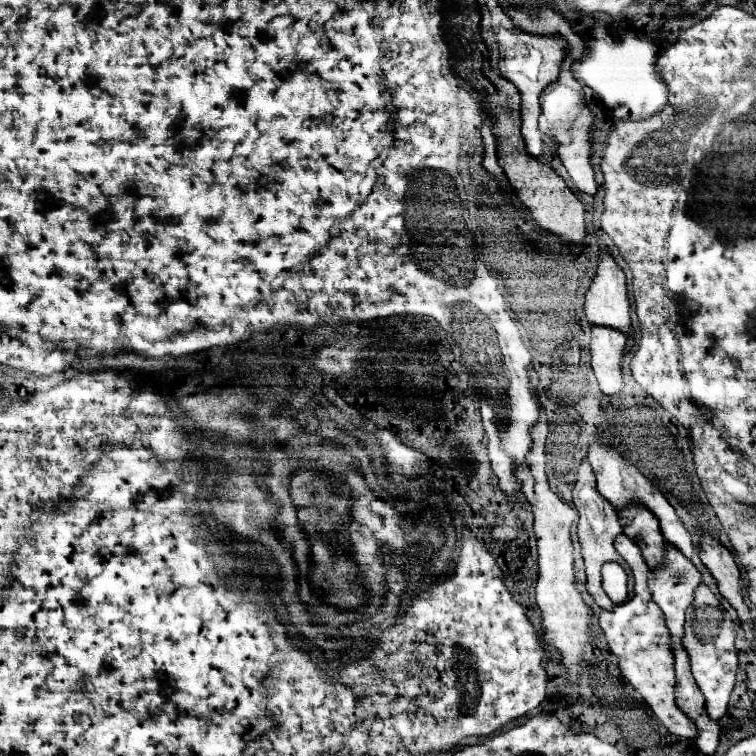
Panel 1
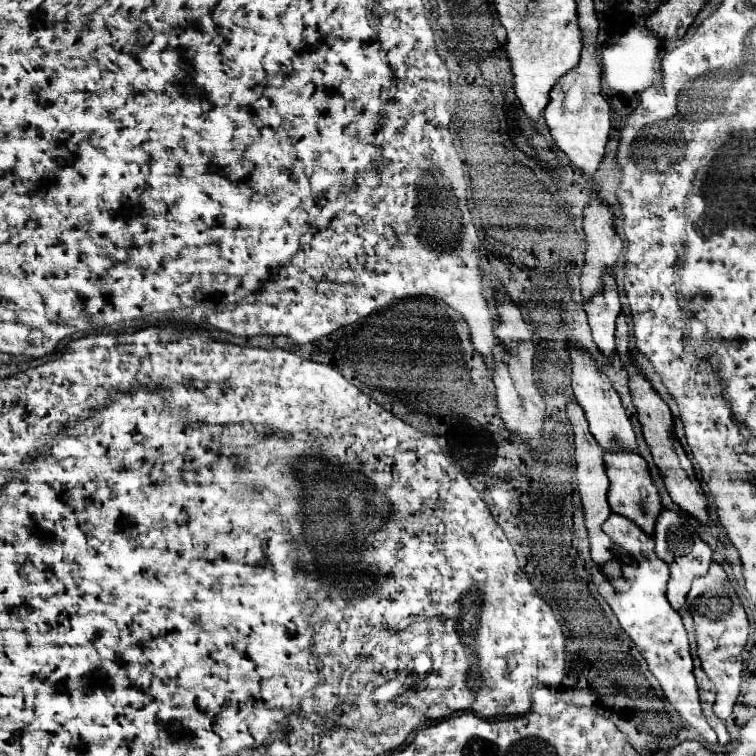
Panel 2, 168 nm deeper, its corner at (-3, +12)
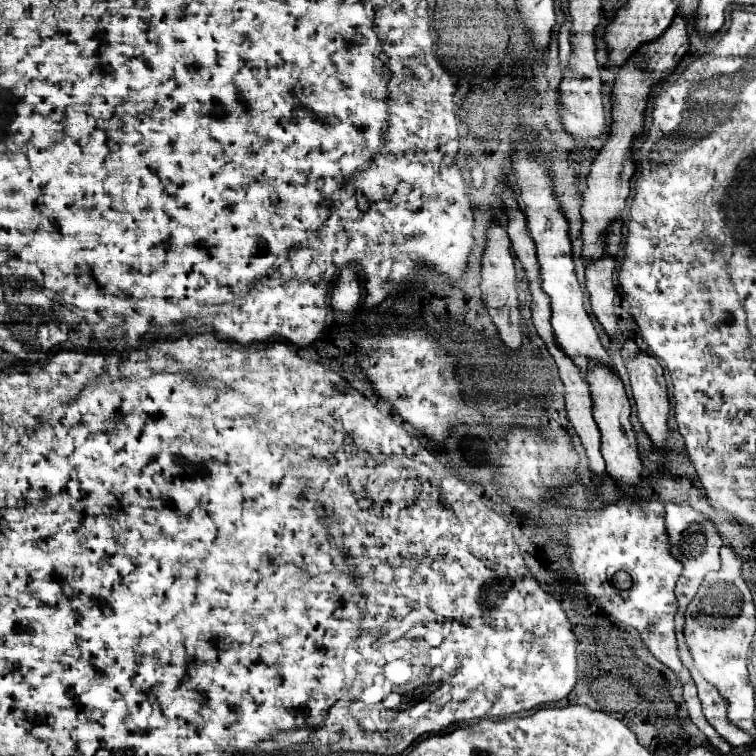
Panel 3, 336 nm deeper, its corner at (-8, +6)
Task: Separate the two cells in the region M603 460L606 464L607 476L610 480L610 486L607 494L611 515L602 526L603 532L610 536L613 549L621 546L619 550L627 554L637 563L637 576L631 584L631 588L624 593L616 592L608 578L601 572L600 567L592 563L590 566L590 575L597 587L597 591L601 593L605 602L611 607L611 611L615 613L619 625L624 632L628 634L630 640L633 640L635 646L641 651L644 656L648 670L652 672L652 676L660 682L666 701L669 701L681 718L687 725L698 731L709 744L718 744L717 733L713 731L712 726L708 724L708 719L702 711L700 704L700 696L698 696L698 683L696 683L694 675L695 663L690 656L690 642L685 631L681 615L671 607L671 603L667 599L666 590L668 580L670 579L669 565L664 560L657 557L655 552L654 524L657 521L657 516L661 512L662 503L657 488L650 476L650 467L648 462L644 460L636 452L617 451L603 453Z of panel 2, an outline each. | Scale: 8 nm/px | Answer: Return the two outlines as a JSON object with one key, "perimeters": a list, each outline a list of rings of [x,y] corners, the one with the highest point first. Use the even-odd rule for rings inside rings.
{"perimeters":[[[[617,451],[603,453],[610,486],[607,500],[611,511],[633,520],[648,536],[654,535],[654,524],[661,512],[662,503],[657,488],[650,476],[650,467],[636,452]]],[[[611,512],[611,515],[602,526],[603,532],[610,536],[613,549],[621,546],[619,550],[627,554],[637,563],[637,576],[631,588],[624,593],[616,592],[608,578],[601,572],[600,567],[592,563],[590,575],[601,593],[605,602],[615,613],[619,625],[633,640],[635,646],[644,656],[648,670],[660,682],[666,701],[669,701],[687,725],[698,731],[709,744],[718,744],[717,733],[708,724],[708,719],[702,711],[700,696],[698,696],[698,683],[694,675],[695,663],[690,656],[690,642],[685,631],[681,615],[671,607],[667,599],[666,590],[670,579],[669,565],[657,557],[655,552],[655,539],[648,536],[644,529],[637,526],[633,520],[626,516]]]]}

